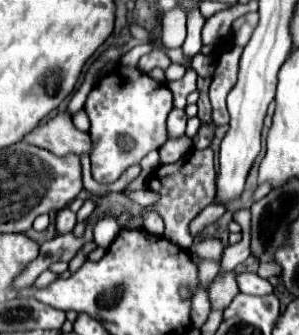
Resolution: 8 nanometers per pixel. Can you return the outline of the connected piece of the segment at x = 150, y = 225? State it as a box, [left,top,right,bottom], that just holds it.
[145,212,163,236]

